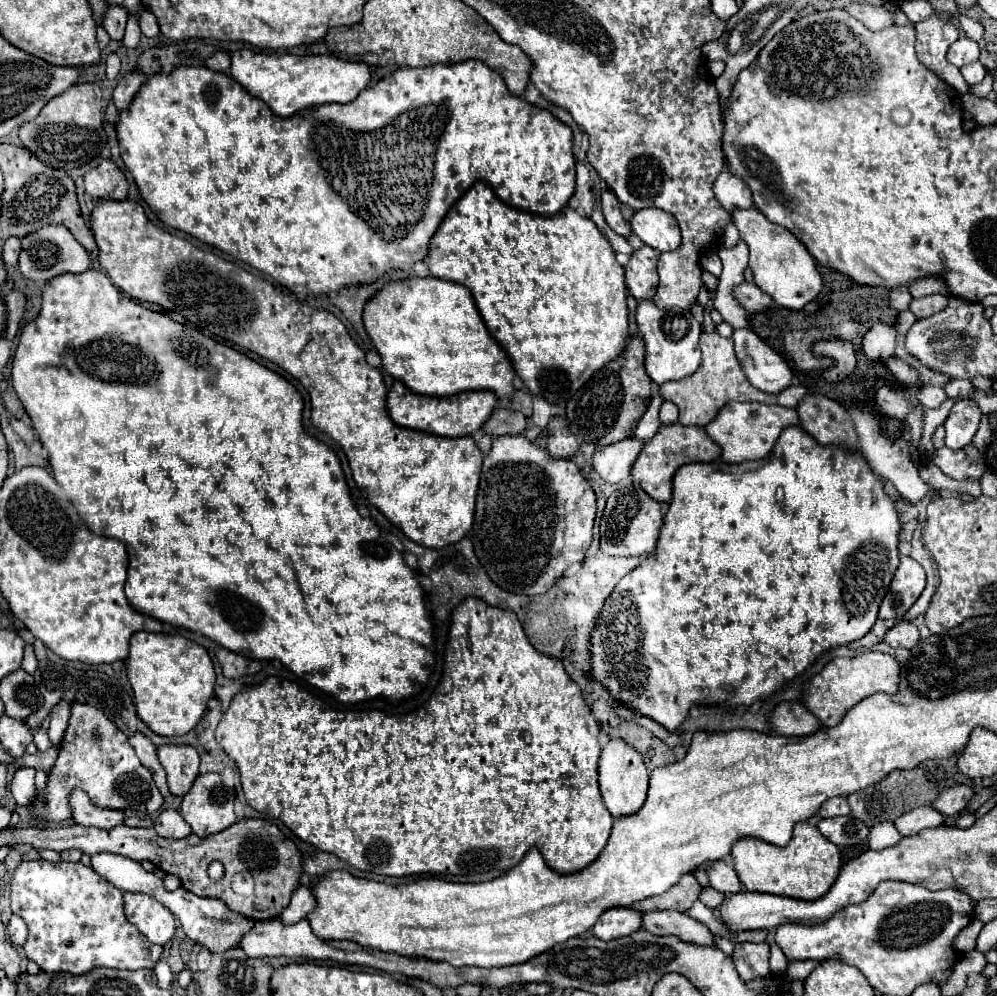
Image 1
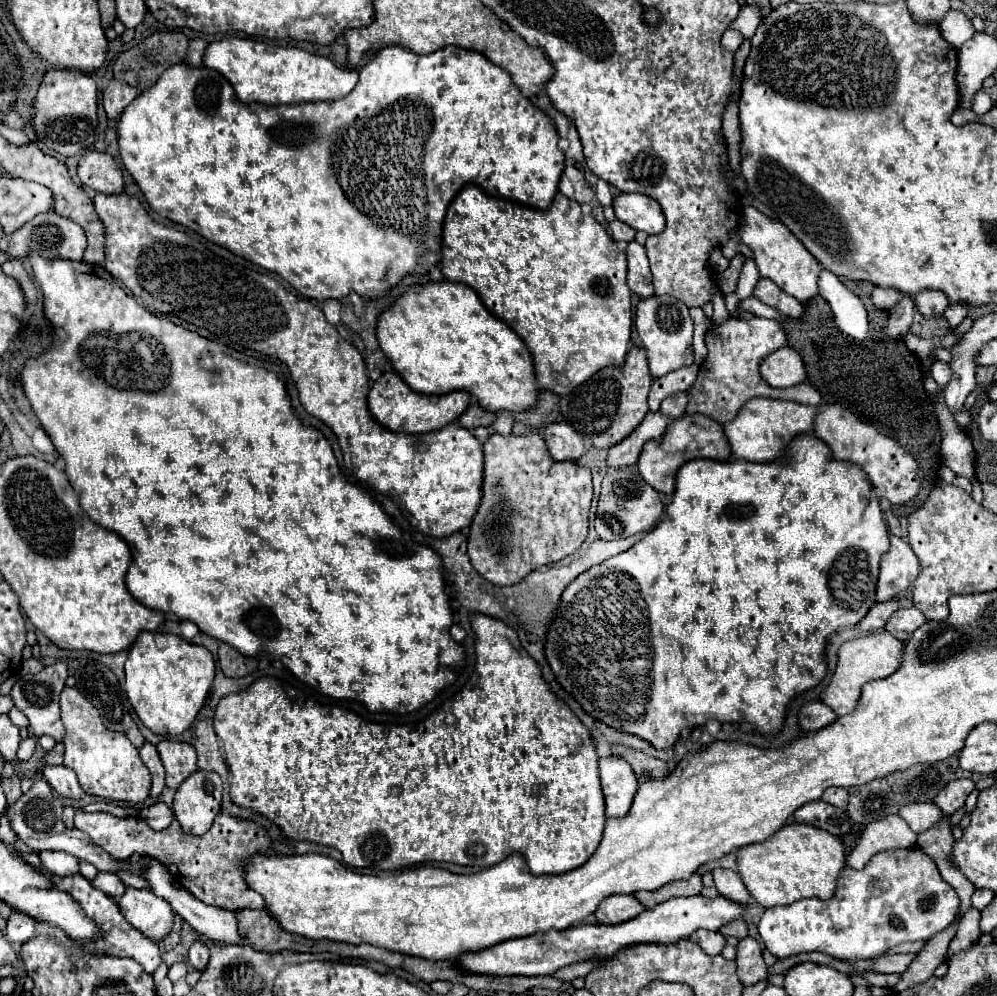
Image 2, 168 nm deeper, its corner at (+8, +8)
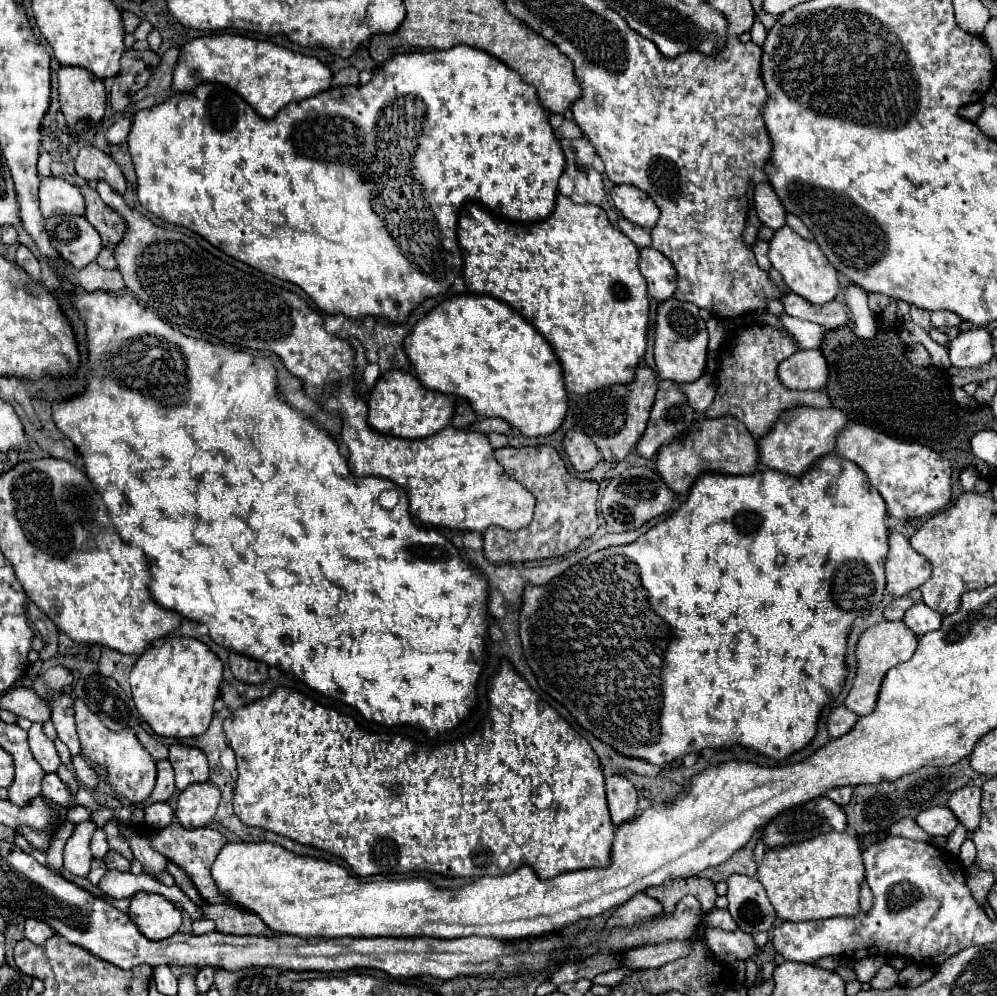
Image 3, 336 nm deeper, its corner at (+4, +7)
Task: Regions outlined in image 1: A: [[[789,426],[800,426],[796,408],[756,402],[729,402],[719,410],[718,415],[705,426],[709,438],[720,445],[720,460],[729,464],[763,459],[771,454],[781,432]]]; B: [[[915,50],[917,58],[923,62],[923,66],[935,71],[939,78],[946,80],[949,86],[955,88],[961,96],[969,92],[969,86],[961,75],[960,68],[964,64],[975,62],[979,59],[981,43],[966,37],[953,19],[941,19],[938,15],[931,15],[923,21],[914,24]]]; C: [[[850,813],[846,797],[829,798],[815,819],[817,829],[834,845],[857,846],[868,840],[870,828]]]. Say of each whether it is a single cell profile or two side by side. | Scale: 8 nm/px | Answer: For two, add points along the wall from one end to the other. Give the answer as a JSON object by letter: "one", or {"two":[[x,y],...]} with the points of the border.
{"A":"one","B":{"two":[[961,32],[948,47],[945,56],[959,68]]},"C":{"two":[[849,814],[833,816],[817,818]]}}

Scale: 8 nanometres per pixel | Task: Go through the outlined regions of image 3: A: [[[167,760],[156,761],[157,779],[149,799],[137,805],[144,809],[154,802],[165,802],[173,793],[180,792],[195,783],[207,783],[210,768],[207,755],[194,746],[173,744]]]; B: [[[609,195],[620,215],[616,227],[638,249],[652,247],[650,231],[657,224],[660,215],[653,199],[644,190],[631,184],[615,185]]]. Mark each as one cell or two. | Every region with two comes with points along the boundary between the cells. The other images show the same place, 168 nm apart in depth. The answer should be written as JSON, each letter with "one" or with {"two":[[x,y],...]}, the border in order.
{"A":{"two":[[168,758],[174,773],[174,784],[177,790]]},"B":{"two":[[620,217],[641,225],[649,231]]}}

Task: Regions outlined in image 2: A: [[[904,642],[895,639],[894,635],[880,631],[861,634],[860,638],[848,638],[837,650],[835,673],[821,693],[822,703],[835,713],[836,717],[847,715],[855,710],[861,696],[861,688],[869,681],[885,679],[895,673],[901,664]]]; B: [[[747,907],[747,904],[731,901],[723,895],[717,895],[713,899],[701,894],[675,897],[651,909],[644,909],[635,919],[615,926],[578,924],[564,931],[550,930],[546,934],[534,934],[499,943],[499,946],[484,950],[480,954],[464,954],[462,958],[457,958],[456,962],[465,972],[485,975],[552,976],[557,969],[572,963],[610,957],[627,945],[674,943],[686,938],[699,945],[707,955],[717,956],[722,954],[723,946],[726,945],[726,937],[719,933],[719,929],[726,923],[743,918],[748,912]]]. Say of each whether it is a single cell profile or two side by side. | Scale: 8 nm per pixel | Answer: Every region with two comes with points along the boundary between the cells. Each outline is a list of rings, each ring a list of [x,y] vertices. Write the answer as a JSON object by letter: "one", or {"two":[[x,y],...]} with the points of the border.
{"A":"one","B":{"two":[[718,931],[697,928],[688,938]]}}

